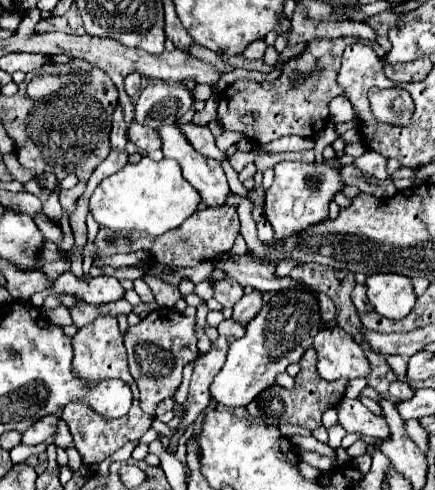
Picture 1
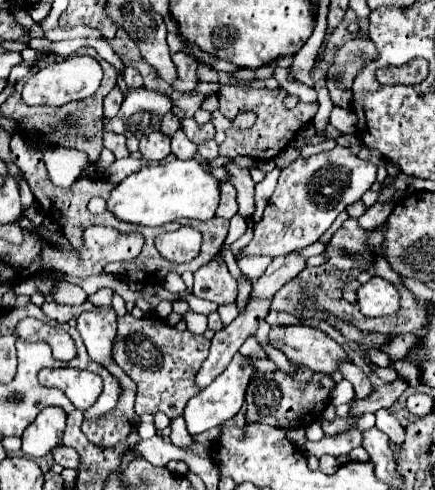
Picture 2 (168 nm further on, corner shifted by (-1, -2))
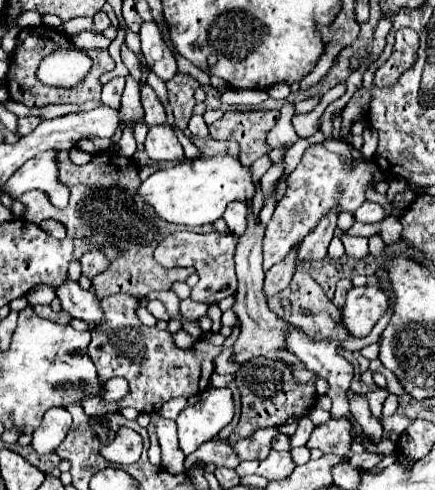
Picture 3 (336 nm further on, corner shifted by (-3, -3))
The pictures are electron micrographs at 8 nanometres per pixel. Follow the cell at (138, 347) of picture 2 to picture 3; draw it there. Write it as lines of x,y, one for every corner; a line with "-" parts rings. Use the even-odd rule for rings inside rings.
111,295
111,297
105,297
101,299
101,309
103,309
103,321
91,329
91,343
87,345
85,349
85,355
91,357
91,361
95,363
97,367
97,375
99,375
99,385
101,385
101,391
95,395
95,397
87,397
87,399
81,399
81,407
83,411
91,417
99,417
99,415
105,415
105,413
113,413
121,407
135,407
139,413
159,413
161,409
161,403
173,399
173,397
189,397
189,395
197,395
197,393
203,393
209,385
209,377
213,373
213,359
221,353
221,347
215,347
215,345
209,345
205,343
203,339
199,339
195,343
195,349
193,351
183,351
179,347
173,345
173,337
169,331
159,331
157,327
145,327
139,317
137,317
137,299
131,297
131,295
-
113,377
125,377
127,383
129,383
129,393
117,401
117,403
105,403
103,401
103,387
109,379

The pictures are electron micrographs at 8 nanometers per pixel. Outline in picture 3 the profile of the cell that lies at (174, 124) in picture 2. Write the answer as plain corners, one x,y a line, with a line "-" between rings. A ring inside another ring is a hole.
143,83
143,87
141,87
141,103
145,109
145,125
147,127
163,125
167,121
167,115
165,115
165,109
163,109
159,97
155,95
153,87
147,83

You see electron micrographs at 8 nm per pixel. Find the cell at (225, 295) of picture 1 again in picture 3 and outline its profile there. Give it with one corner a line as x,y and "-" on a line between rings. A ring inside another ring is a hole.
179,231
165,237
157,249
155,259
163,267
195,267
199,275
199,283
191,291
193,301
201,303
219,303
221,299
233,295
237,291
237,275
235,275
235,247
237,247
237,235
233,233
191,233
191,231

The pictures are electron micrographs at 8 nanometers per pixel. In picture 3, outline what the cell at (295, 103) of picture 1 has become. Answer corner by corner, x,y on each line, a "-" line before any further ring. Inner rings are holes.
229,111
209,125
211,139
233,139
239,143
239,159
251,165
269,151
265,137
277,123
279,111

